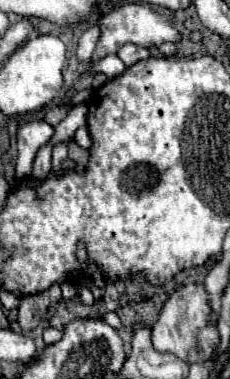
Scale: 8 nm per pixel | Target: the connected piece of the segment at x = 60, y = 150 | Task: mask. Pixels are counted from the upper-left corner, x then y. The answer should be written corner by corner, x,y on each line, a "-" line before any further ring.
65,143
55,145
55,149
53,149
53,171
55,171
57,177
63,175
63,171
61,171
61,161
63,161
65,157
67,157
67,145
65,145

